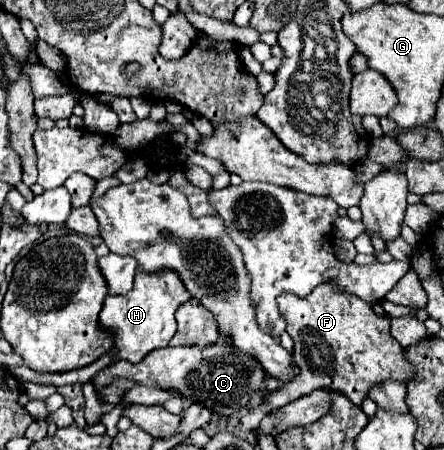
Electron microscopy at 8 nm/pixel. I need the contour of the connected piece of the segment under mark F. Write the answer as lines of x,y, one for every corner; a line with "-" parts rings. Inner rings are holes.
334,282
316,286
306,298
290,292
280,294
278,308
288,322
286,332
294,340
294,362
298,362
302,374
272,394
270,410
278,410
288,402
306,396
318,386
336,390
360,406
372,384
388,378
406,382
410,374
414,374
404,360
404,350
400,350
400,344
390,336
390,320
376,316
370,302
342,292

